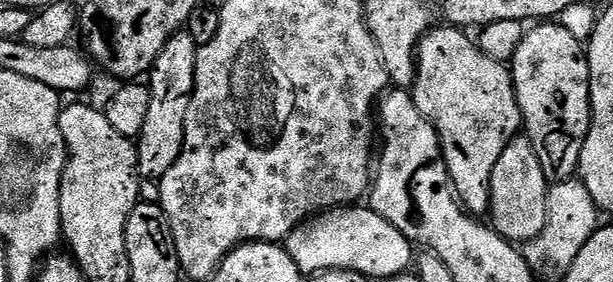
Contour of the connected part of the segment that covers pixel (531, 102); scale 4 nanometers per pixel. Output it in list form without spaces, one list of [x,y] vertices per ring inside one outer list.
[[[545,21],[534,27],[534,31],[526,30],[511,64],[523,127],[537,146],[546,176],[557,181],[571,179],[578,174],[591,122],[589,56],[582,43],[571,37],[560,22]]]

